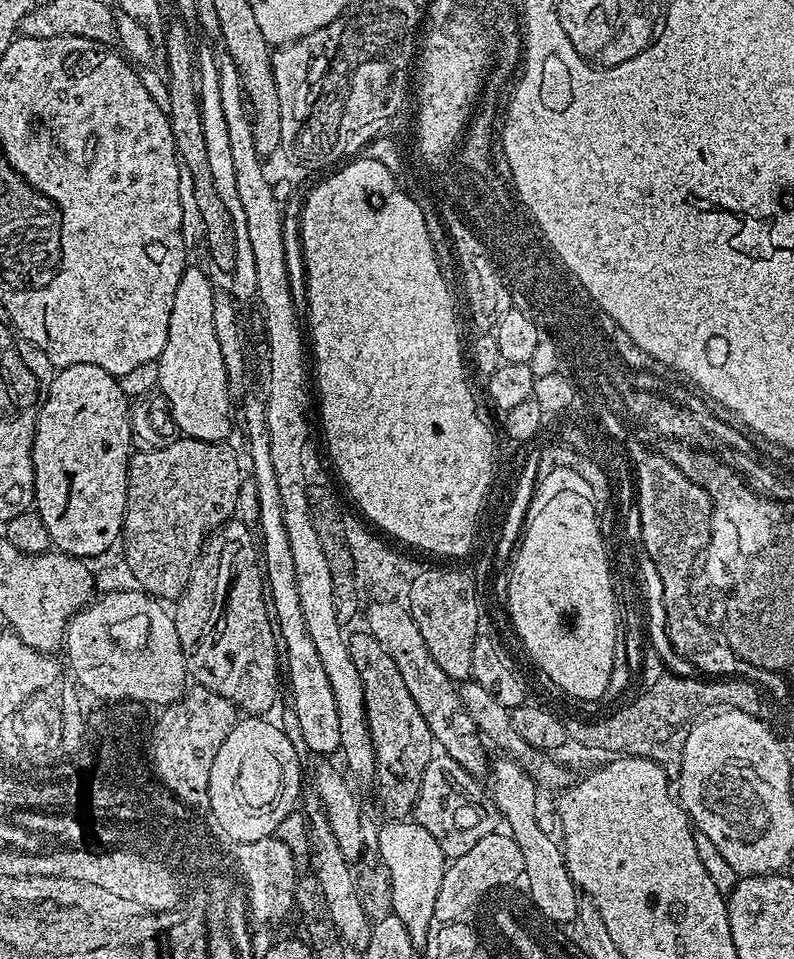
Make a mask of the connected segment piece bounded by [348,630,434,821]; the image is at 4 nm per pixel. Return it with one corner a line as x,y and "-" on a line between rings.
367,630
351,633
348,636
348,649
354,666
358,666
358,674
364,683
364,691
370,709
370,727
372,738
376,742
376,774
374,785
380,791
380,804
384,807
385,817
403,821
413,815
416,799
422,786
422,774
426,774
426,766
434,755
434,741
430,734
430,726
426,726
426,718
422,718
422,710
414,706
414,698
410,698
410,690
406,690
406,682
402,682
402,674
398,674
398,666
394,666
394,658
382,650
382,642
374,638

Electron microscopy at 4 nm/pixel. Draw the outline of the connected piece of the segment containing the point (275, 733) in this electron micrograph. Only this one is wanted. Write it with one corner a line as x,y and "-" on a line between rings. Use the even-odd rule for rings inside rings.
252,714
247,718
237,719
230,734
226,734
226,742
222,742
222,747
218,749
214,766
210,766
207,807
212,808
212,816
216,819
217,826
230,839
237,840
240,844
255,846
259,840
269,839
280,823
297,811
301,796
300,756
296,753
291,738
278,725
271,724
268,718
-
276,744
280,744
280,764
276,764

